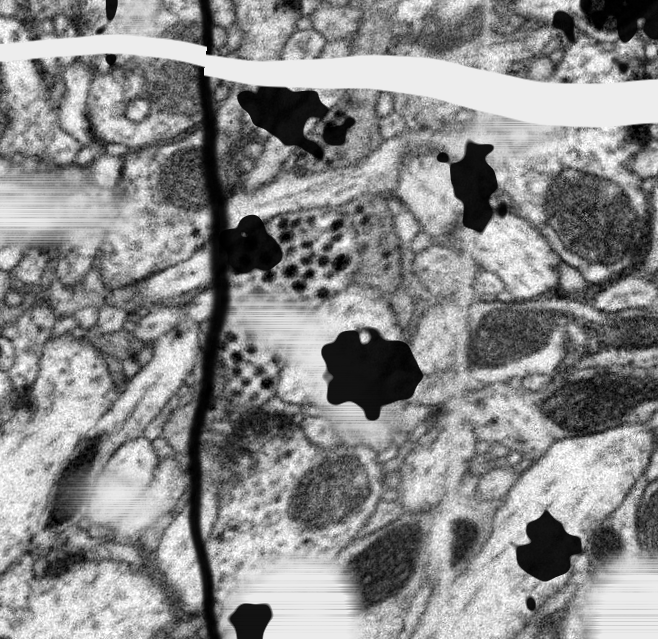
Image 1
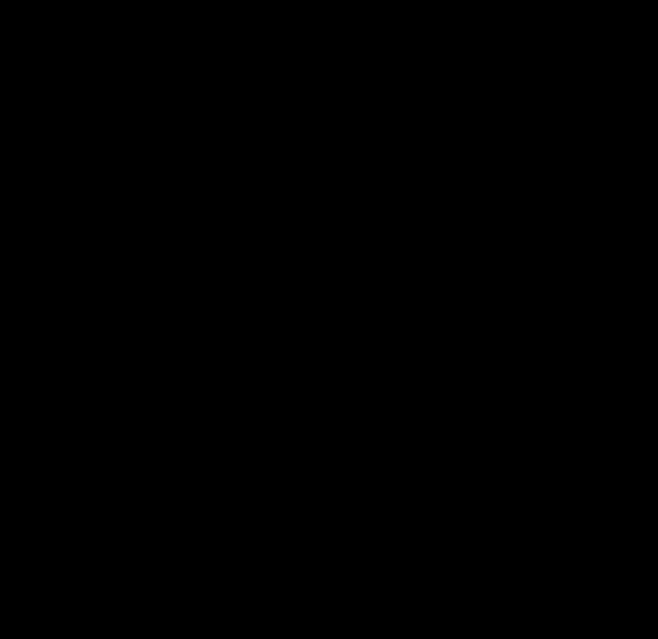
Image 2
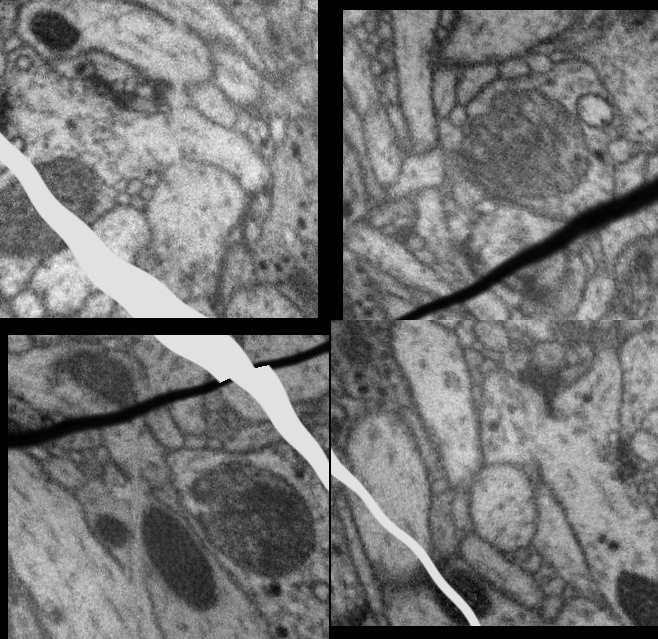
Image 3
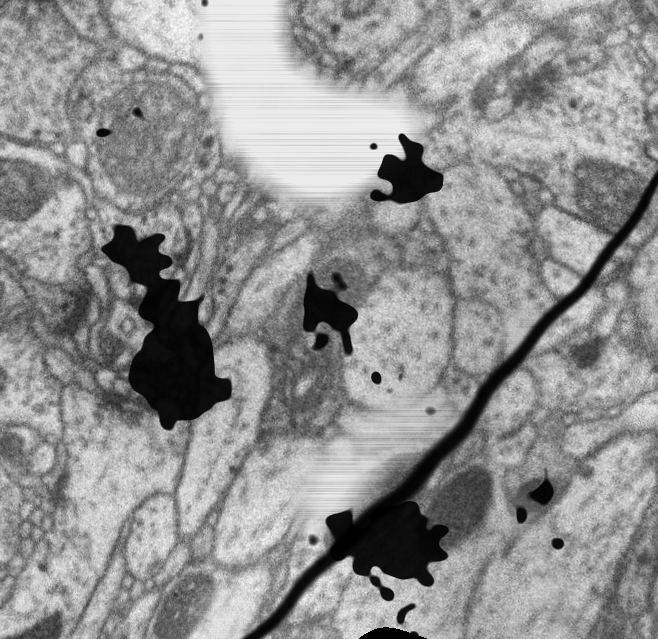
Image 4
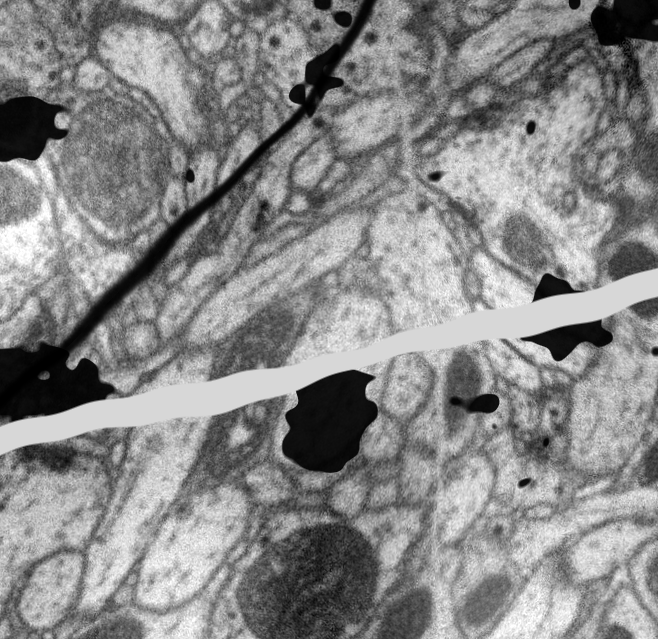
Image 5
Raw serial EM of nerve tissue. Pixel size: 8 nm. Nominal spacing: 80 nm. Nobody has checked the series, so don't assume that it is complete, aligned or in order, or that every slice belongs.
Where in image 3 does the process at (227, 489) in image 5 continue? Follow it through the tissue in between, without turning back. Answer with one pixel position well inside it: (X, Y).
(391, 493)

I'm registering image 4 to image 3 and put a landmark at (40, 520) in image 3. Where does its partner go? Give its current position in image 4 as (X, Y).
(602, 492)

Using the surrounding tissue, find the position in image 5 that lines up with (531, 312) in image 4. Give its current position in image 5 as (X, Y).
(463, 372)

